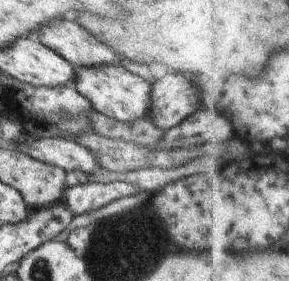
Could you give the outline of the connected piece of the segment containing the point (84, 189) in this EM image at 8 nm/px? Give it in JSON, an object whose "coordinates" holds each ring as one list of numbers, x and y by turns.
{"coordinates":[[83,178,69,180,63,200,72,216,86,215,121,197,132,196,140,187,130,183,88,183]]}

